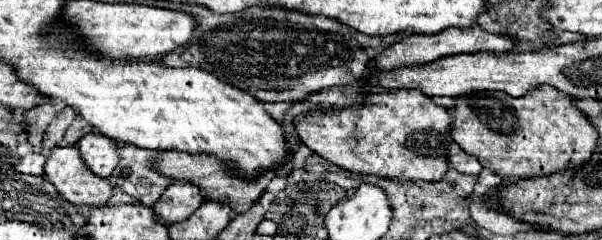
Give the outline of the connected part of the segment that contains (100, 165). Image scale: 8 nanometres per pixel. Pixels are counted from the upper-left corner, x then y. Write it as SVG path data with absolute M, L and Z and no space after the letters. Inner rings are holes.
M85 134L79 140L79 150L91 172L109 178L119 164L119 146L113 138L107 138L103 134Z

